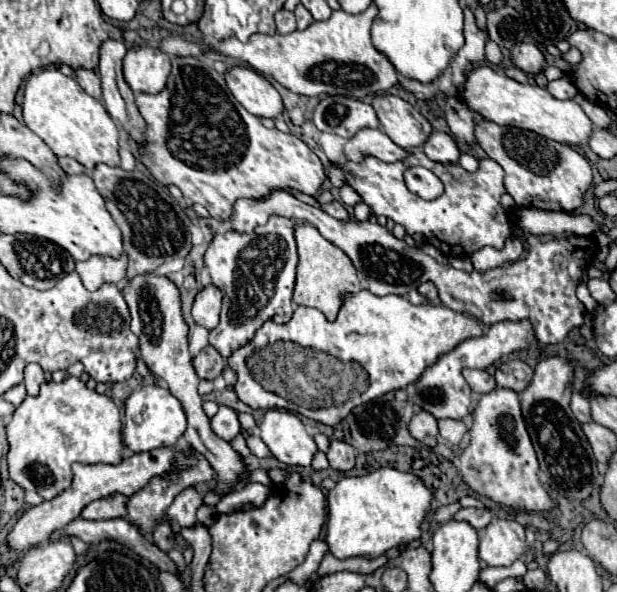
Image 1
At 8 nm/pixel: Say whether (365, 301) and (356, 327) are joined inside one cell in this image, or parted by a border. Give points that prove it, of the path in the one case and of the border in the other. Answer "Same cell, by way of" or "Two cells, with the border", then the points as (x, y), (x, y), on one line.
Same cell, by way of (359, 314)

